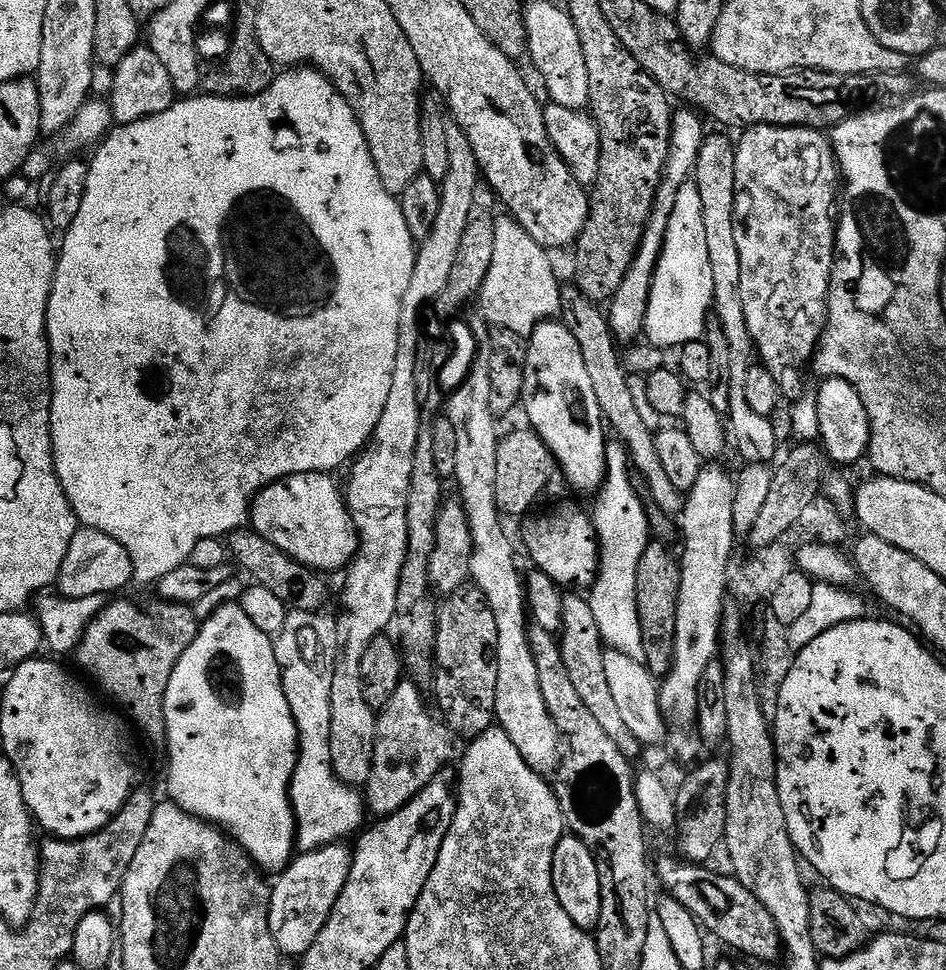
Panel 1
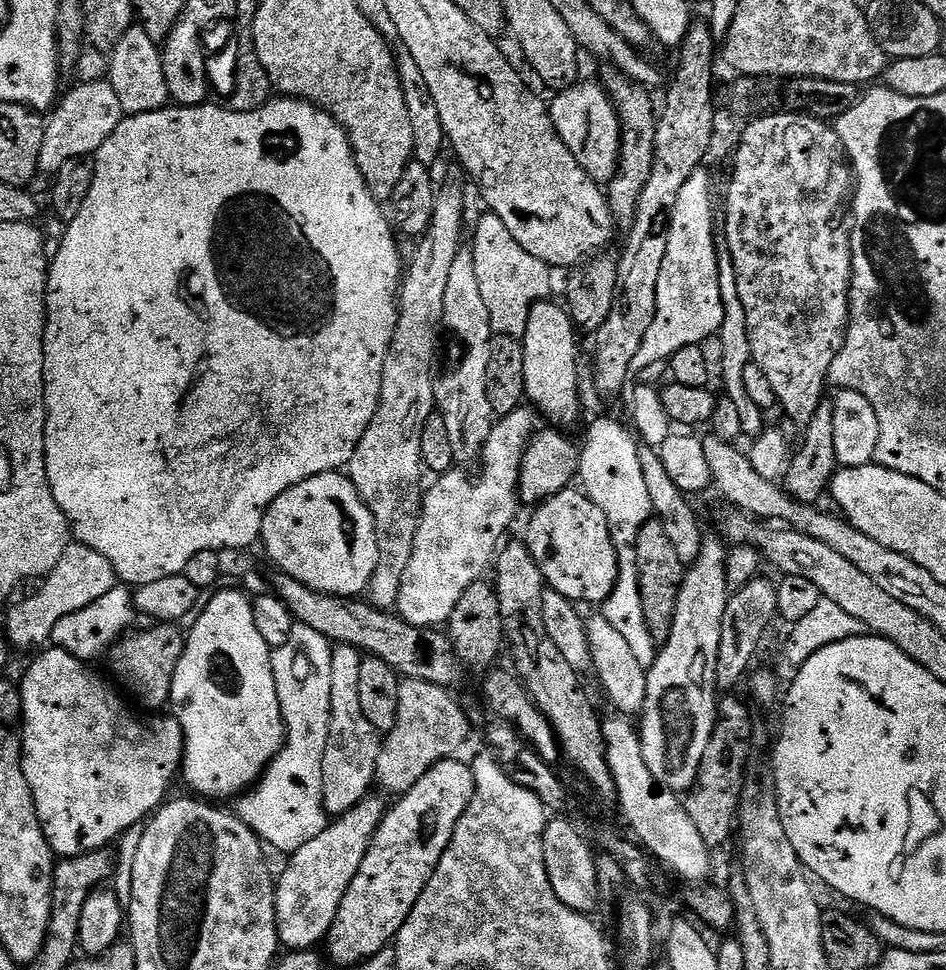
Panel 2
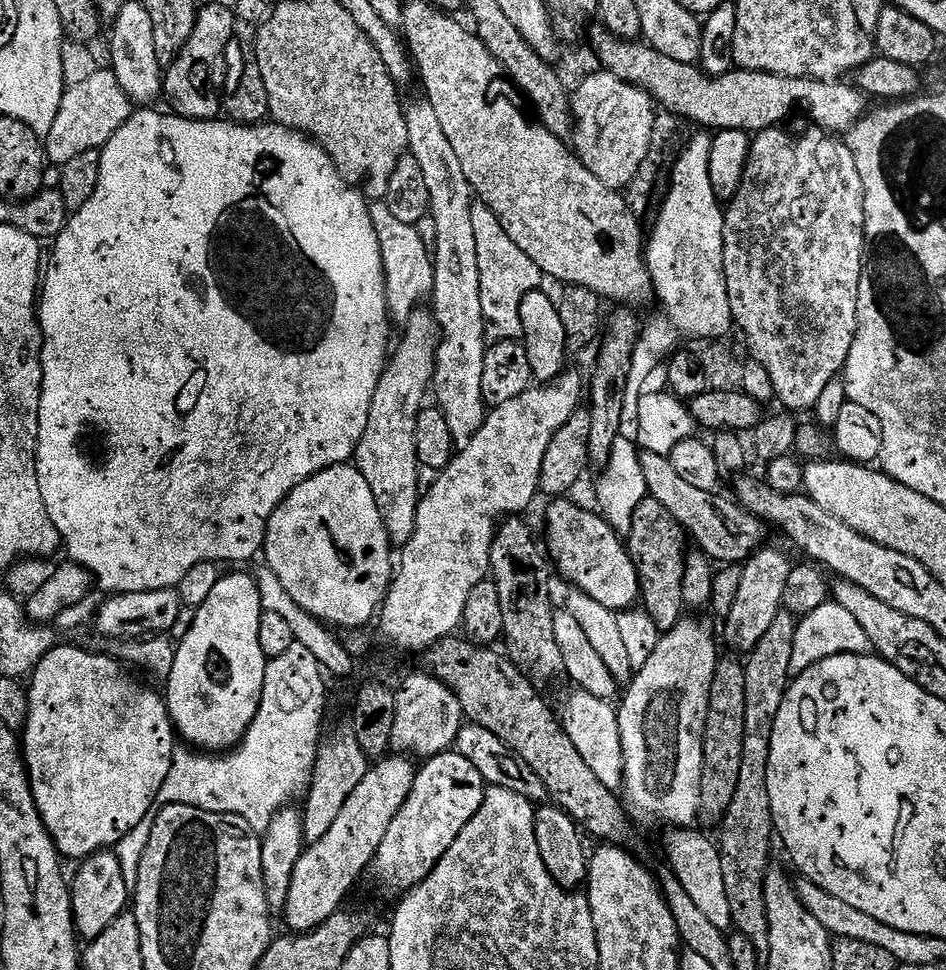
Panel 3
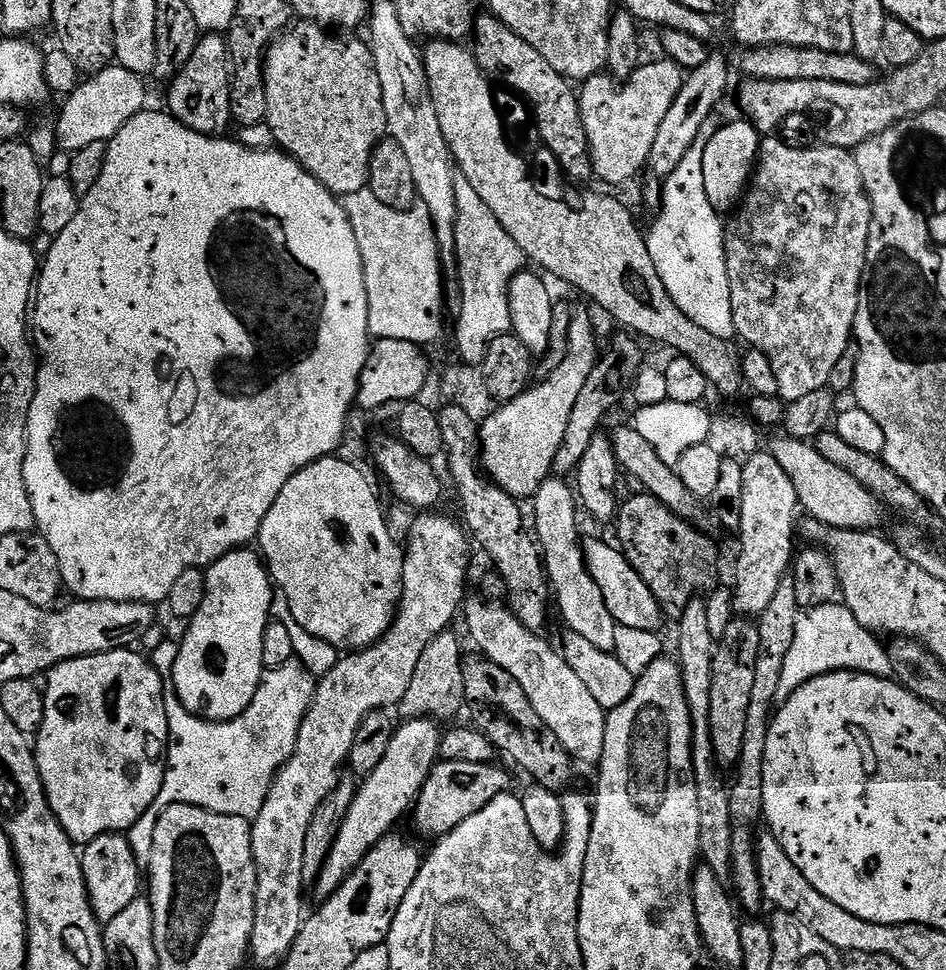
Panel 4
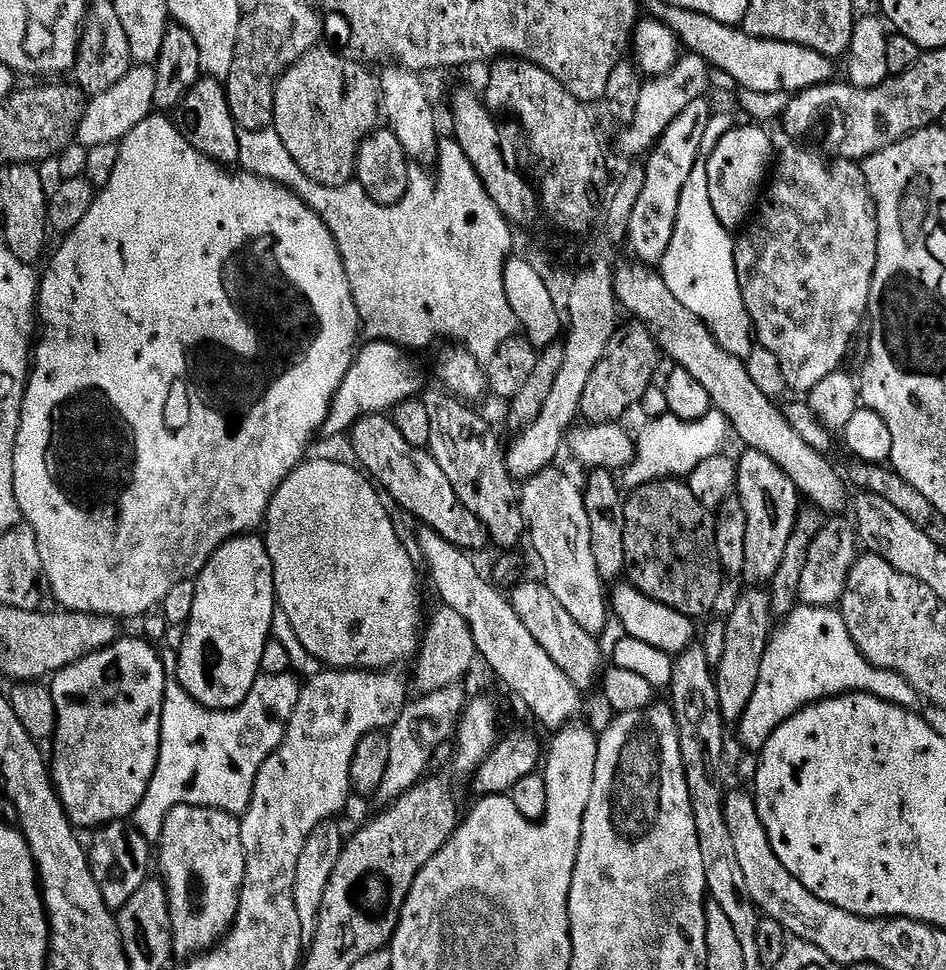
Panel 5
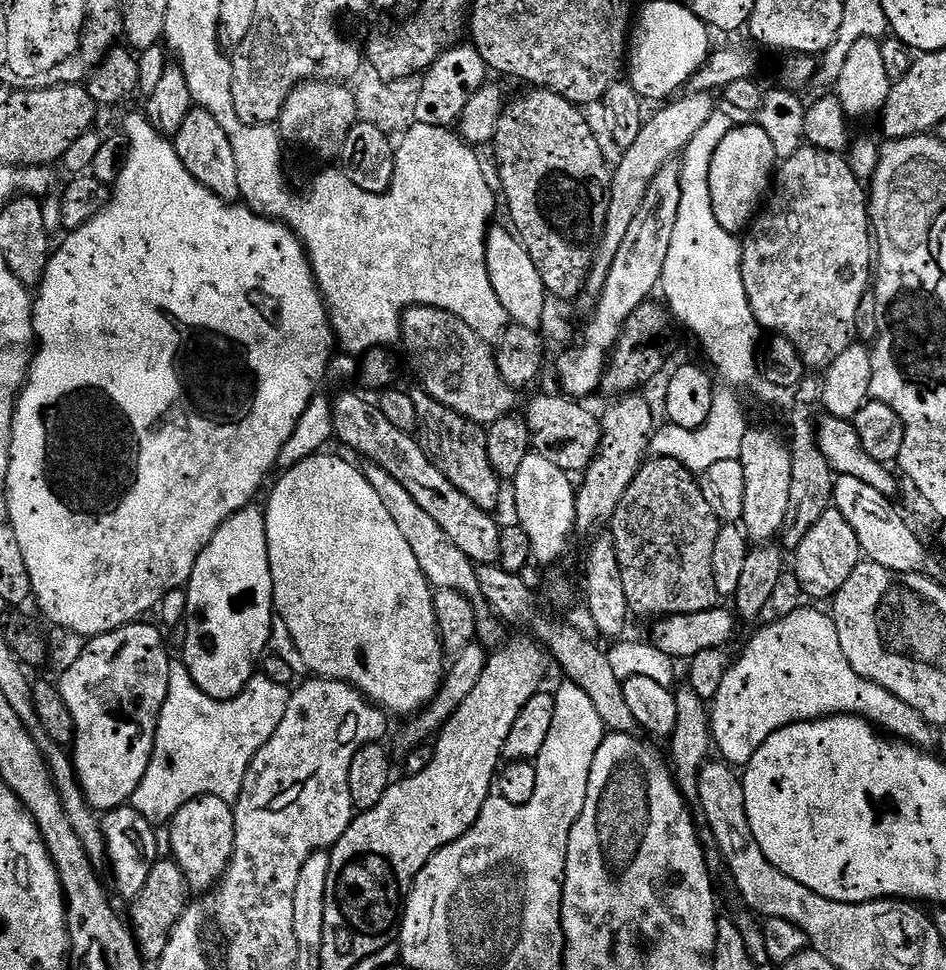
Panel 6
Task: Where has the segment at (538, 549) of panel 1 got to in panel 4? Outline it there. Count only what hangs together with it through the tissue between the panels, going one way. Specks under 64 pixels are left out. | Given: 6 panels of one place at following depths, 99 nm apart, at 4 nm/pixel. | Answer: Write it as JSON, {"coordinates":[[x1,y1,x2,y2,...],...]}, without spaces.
{"coordinates":[[588,539,583,541,583,545,584,560,588,564,588,569,598,590,602,590,606,610,610,610,617,625,630,630,659,633,661,631,660,616,662,617,660,604,654,598,654,594,650,594,650,586,646,586,646,582,642,582,642,578,638,578,634,566,630,566,630,562,619,547,615,543,607,544,604,540]]}

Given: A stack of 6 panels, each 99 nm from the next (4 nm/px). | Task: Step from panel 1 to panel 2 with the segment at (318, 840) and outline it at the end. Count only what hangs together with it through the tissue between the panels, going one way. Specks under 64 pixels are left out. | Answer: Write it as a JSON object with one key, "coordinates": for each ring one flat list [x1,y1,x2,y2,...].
{"coordinates":[[293,623,292,629,290,630,290,638,286,638,286,642,281,648,277,648,273,651,272,669,274,670,274,686,278,692,280,717,284,719,284,744,280,748,279,754,277,754,277,756,272,759,271,764,264,769,264,774,258,781,258,787,255,790,249,790,243,793,243,795,235,801,235,804,237,804,236,808,234,807,234,812,235,815,239,816,242,823,245,824,251,832,256,833,269,849,277,848,278,851,286,852,286,854,296,853,300,847,306,846,308,842,313,842,314,838,318,838,330,824,330,817,324,810,322,758,326,758,326,738,330,734,330,682,328,681,328,675,330,674,330,666,332,665,332,649,333,645,322,634,318,634,318,630,310,630,310,626,306,626,305,624]]}

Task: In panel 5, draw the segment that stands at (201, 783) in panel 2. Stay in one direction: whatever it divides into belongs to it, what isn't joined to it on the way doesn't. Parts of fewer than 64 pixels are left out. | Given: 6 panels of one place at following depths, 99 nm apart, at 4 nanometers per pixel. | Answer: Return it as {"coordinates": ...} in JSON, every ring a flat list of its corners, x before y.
{"coordinates":[[241,534,227,540,221,548,217,548,216,553,206,562,206,566,195,577,197,594,194,596,194,608,190,614,186,627,183,629,184,641,178,644,179,651,179,678,182,687,193,696,198,703,213,710,235,710,239,708,242,702,246,702,246,698,250,694,250,690,254,686,254,682,262,674,260,663,262,662,263,648,266,642,272,636,272,619,278,610,276,602,276,587,274,586,274,570,270,562,270,554,268,553,268,545,263,539,260,540,256,534]]}

